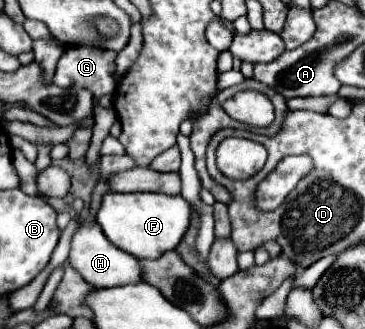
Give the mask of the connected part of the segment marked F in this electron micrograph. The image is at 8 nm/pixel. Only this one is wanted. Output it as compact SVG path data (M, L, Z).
M109 192L103 198L101 210L97 214L97 222L103 234L121 250L133 254L139 260L161 258L161 254L175 250L183 240L189 224L191 224L191 204L181 196L169 194L153 194L153 192L137 192L137 194L119 194Z

